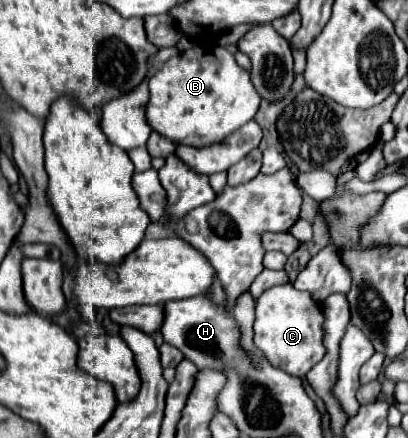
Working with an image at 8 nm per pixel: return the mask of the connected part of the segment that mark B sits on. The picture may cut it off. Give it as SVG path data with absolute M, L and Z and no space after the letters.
M194 46L168 58L148 80L148 88L148 124L172 142L196 148L224 140L224 136L252 120L260 106L250 72L238 66L234 56L222 46Z

